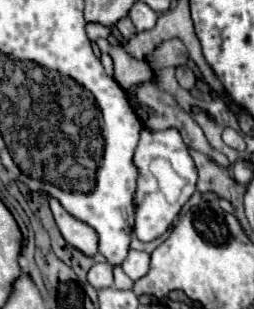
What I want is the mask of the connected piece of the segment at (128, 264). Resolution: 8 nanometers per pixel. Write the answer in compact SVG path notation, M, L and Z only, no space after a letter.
M129 250L127 258L123 260L121 268L123 272L131 278L131 280L139 280L149 272L149 254L147 252L137 252L137 250Z

